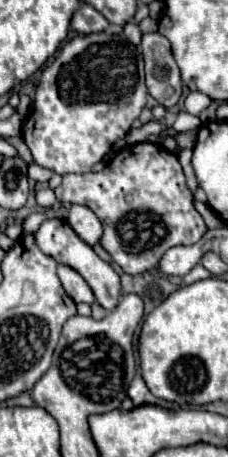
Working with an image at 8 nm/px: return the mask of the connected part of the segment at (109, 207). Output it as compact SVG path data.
M153 142L121 148L101 172L65 174L55 196L63 206L81 204L97 214L105 226L101 246L127 274L151 270L165 250L195 244L207 230L193 206L193 194L185 184L177 156Z

